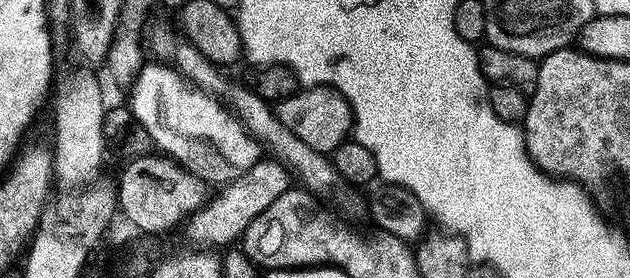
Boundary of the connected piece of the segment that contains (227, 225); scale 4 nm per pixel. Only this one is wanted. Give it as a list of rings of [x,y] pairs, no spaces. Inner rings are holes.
[[[263,157],[251,166],[245,173],[238,174],[232,178],[229,185],[225,186],[216,196],[215,194],[207,201],[205,206],[189,217],[186,227],[188,237],[201,247],[217,247],[213,245],[234,244],[245,232],[251,221],[267,209],[279,197],[293,185],[293,176],[289,169],[281,161],[273,157]]]

